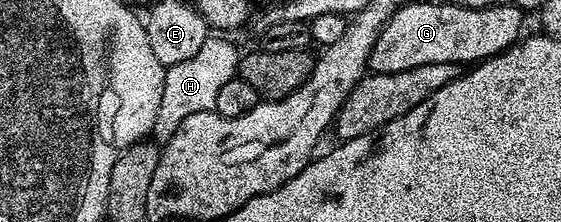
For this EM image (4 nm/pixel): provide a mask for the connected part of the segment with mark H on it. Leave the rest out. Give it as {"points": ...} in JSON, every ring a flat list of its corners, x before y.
{"points":[[207,36,204,47,192,55,192,59,184,59,184,63,176,63,166,70,164,79,164,95,160,99,159,122,177,123,188,119,188,115,209,113,216,107,216,99,224,83,235,80,238,72,240,52,230,41,225,41,225,36]]}

